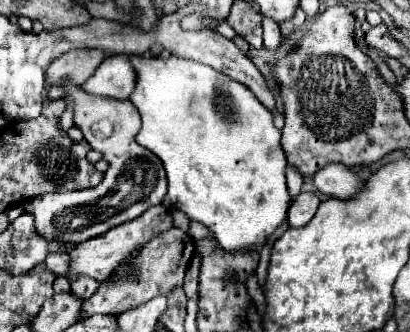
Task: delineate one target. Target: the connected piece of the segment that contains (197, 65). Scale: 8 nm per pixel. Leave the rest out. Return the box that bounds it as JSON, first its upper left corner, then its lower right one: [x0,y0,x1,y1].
[129,52,289,250]

